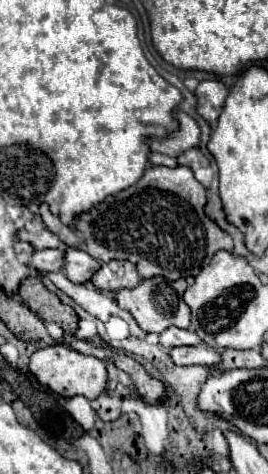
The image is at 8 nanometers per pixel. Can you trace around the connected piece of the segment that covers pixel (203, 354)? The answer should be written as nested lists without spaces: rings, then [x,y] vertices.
[[[175,346],[169,348],[169,358],[177,364],[177,366],[211,366],[217,364],[219,358],[219,350],[211,350],[205,346]]]

